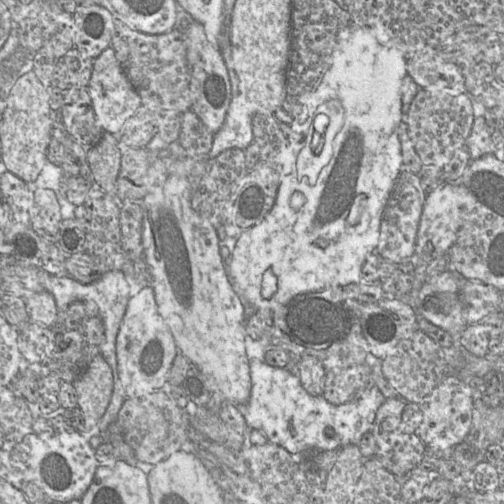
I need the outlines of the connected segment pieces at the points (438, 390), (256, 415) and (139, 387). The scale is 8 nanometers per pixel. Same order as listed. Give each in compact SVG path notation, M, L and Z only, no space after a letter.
M449 374L419 405L423 417L416 434L428 449L455 447L463 441L471 427L474 401L470 386L458 374Z
M256 359L249 362L251 374L251 394L244 406L240 406L243 416L251 429L262 431L268 442L279 445L293 456L299 456L306 451L330 451L342 449L353 444L358 445L362 436L371 432L376 412L385 402L386 398L380 390L373 386L361 392L358 397L352 398L342 405L333 405L322 395L313 396L301 385L300 378L292 375L285 368L273 367Z
M151 286L130 297L117 336L116 351L118 373L127 398L164 390L178 347L169 326L158 312Z

